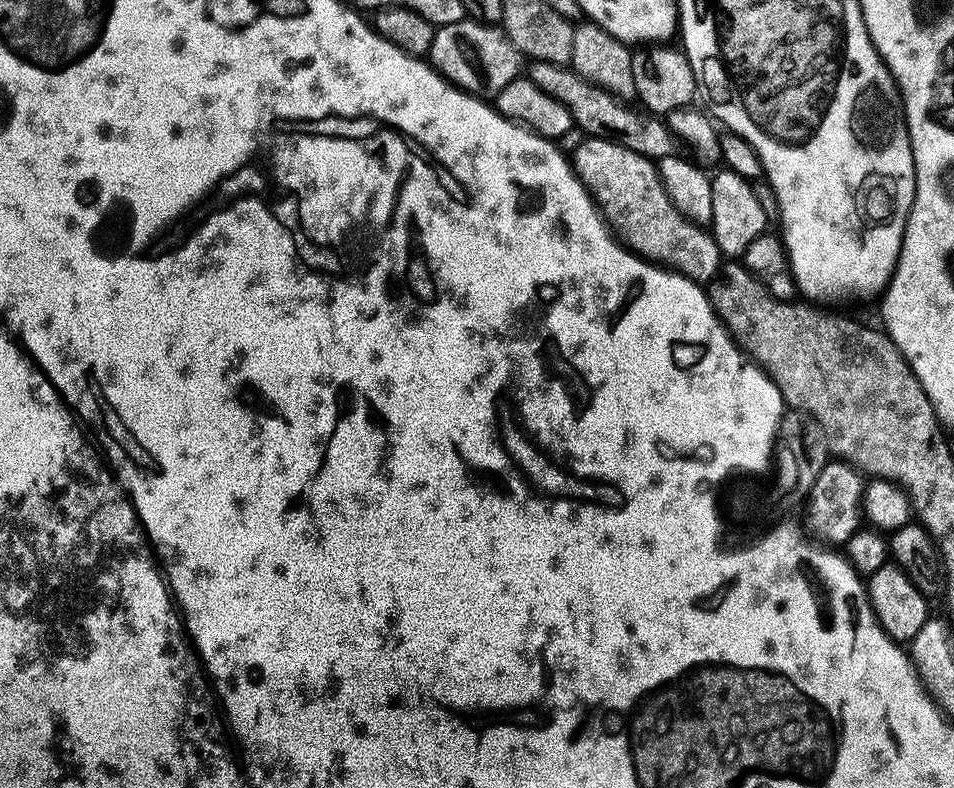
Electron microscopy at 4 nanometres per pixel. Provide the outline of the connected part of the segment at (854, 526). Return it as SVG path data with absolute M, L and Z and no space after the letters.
M833 459L822 470L818 482L807 493L808 496L808 524L809 533L821 545L831 546L833 549L843 549L854 538L854 534L862 531L864 519L864 490L866 480L861 473L857 472L850 464L843 460Z

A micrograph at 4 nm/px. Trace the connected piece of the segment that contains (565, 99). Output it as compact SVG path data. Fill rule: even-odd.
M535 62L527 69L527 79L550 94L550 98L562 102L566 110L570 110L575 127L581 128L588 138L614 142L618 146L626 146L626 150L634 150L634 154L642 154L647 160L659 162L667 156L677 155L678 141L676 135L669 130L663 119L643 111L635 112L632 106L606 90L586 82L570 66L554 66L550 62Z

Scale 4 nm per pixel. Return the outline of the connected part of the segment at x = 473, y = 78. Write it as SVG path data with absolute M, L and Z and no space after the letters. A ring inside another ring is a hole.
M471 18L437 28L434 34L434 46L430 46L427 59L432 69L443 80L485 102L495 101L496 96L502 94L506 86L510 86L510 82L521 79L526 68L525 57L520 55L514 42L510 42L503 27L482 24Z

